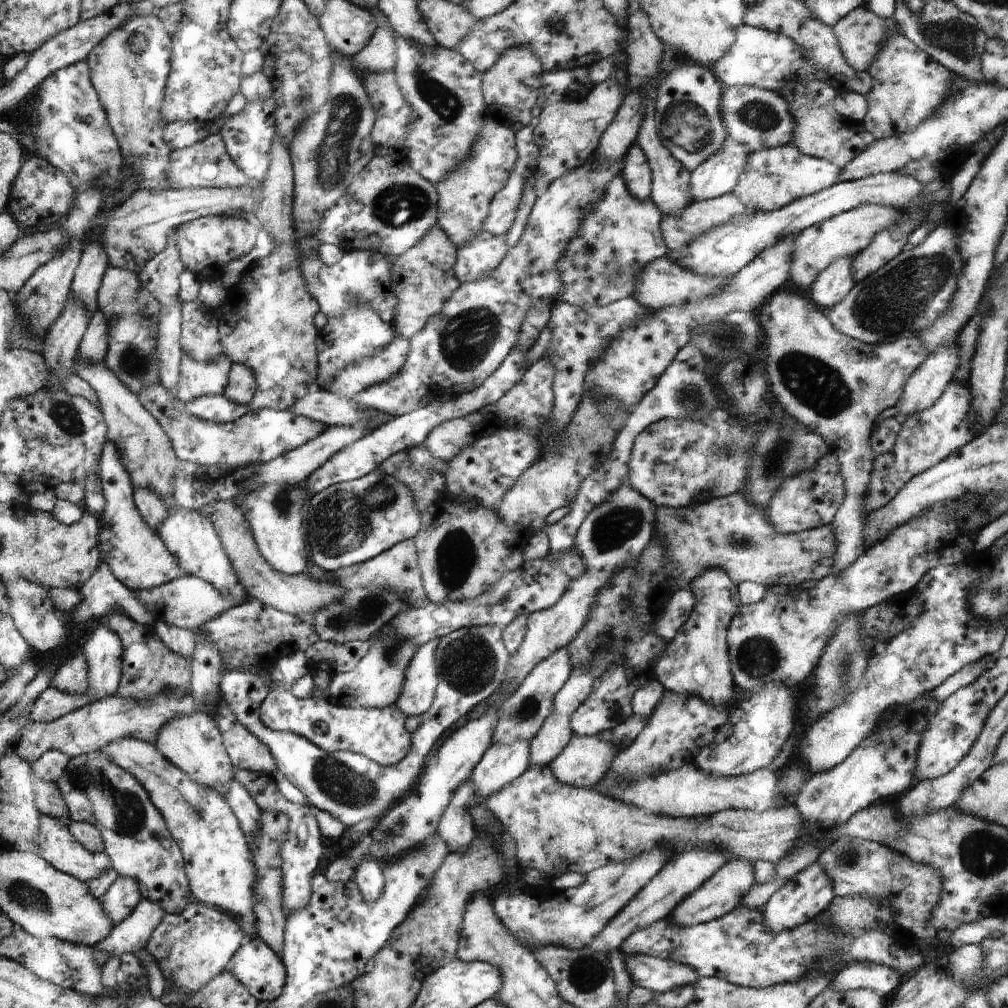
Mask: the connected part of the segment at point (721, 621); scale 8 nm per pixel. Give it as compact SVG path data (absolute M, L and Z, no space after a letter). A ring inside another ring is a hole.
M708 568L702 576L692 580L689 588L695 596L694 608L676 636L666 642L662 656L657 658L653 674L660 680L666 691L680 692L686 696L698 696L700 700L708 702L710 706L728 709L730 704L726 704L726 702L728 702L728 698L732 698L732 692L736 686L732 680L733 674L730 674L730 664L728 664L729 644L726 644L726 630L729 630L728 624L738 610L738 602L734 598L730 598L730 596L736 596L736 584L730 580L729 576L726 576L725 572L716 570L716 568Z

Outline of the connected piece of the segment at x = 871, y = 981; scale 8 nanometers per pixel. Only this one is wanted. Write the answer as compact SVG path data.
M850 963L833 976L832 987L836 992L869 988L886 998L903 981L900 972L882 965Z

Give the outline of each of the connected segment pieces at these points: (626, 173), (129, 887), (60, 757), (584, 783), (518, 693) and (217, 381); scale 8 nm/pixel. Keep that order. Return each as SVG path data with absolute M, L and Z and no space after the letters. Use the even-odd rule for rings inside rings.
M636 142L626 153L626 162L621 172L622 180L630 196L638 200L648 200L652 192L652 172L644 151Z
M119 876L105 898L106 912L120 926L126 918L130 918L136 907L143 901L140 883L134 878Z
M52 749L32 765L35 782L44 782L60 788L62 777L71 761L71 756L61 750Z
M574 734L569 746L549 767L562 784L589 789L608 774L618 750L608 734L589 737Z
M566 647L554 652L546 660L542 660L533 671L526 676L526 680L518 686L517 690L504 700L502 708L498 710L498 724L494 728L492 744L512 744L518 740L530 742L545 720L554 712L554 696L556 692L566 684L573 669L573 661L570 660Z
M184 353L177 397L194 400L210 395L226 395L234 365L229 356L222 356L220 362L198 362L194 356Z

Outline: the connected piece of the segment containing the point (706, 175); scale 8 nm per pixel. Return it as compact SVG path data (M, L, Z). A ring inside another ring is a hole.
M725 140L725 146L714 156L709 156L690 175L690 194L694 201L702 201L731 193L740 176L746 172L751 151L740 142Z

